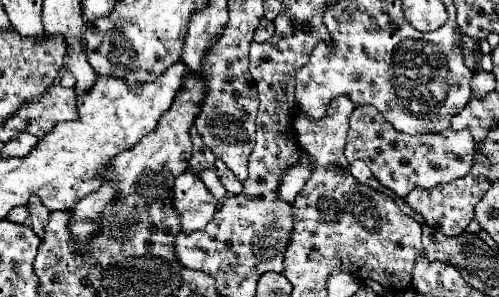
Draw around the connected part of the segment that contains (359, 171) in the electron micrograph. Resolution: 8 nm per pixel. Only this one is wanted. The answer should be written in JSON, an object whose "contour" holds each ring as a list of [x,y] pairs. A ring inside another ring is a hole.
{"contour":[[[354,161],[354,163],[350,165],[350,173],[352,173],[352,177],[354,177],[358,183],[368,185],[370,189],[384,189],[384,187],[374,179],[374,175],[370,173],[368,165],[364,165],[364,161]]]}

